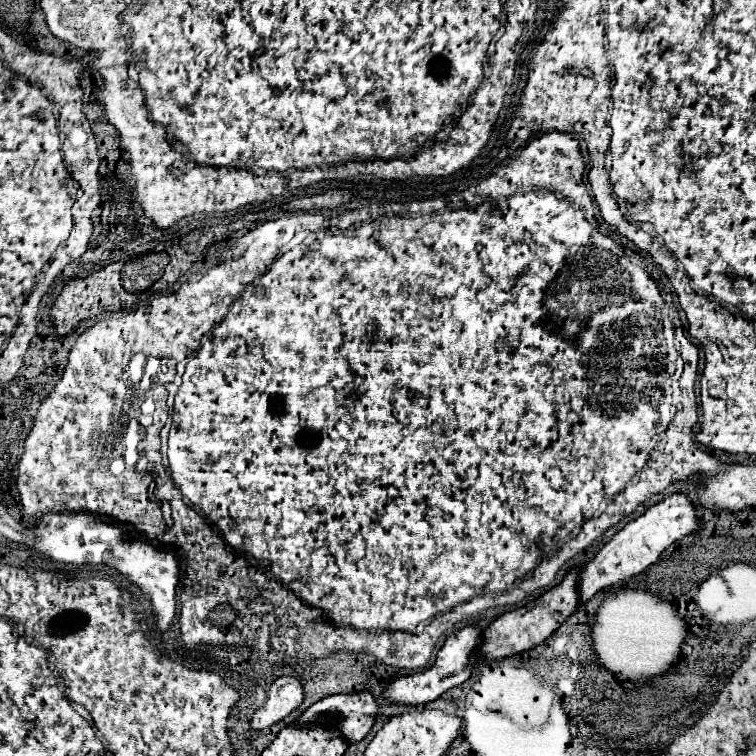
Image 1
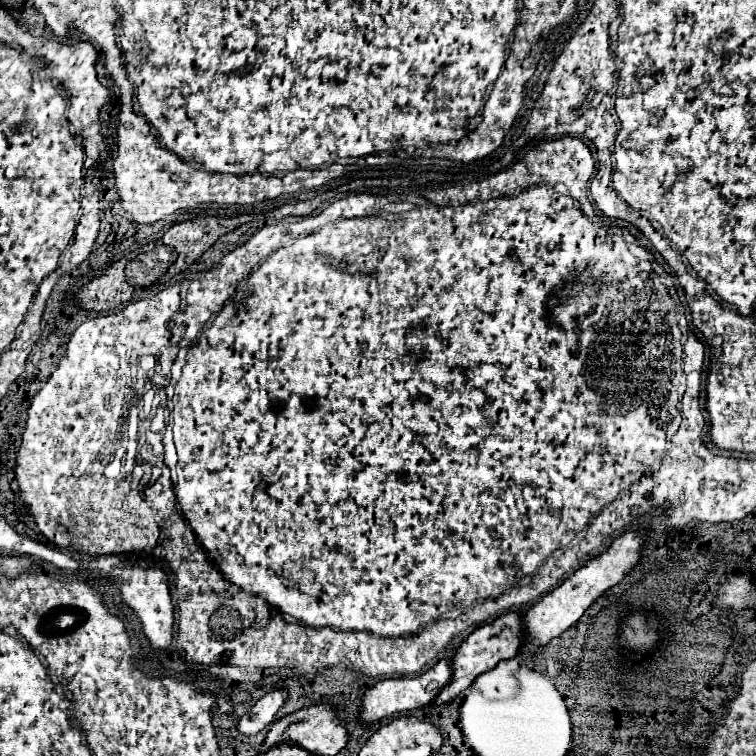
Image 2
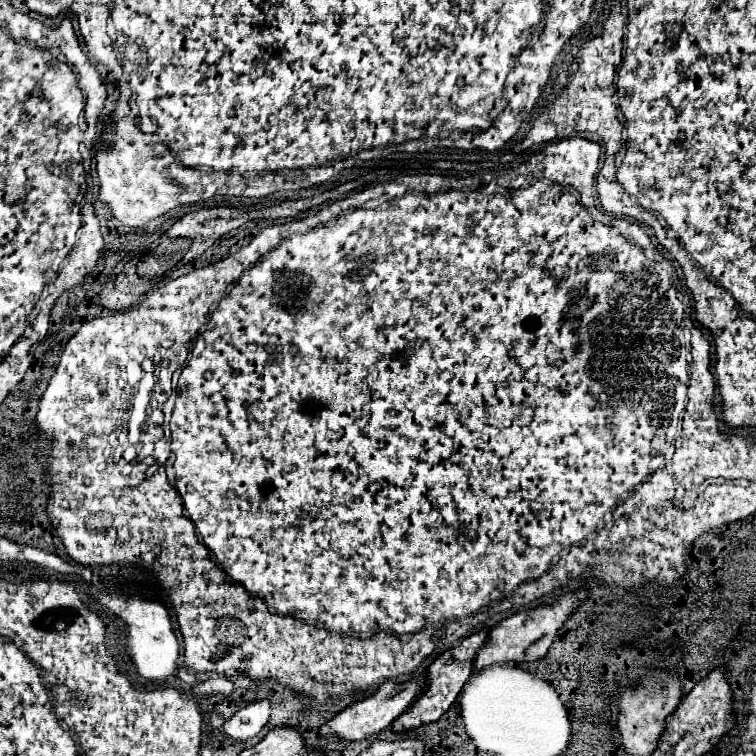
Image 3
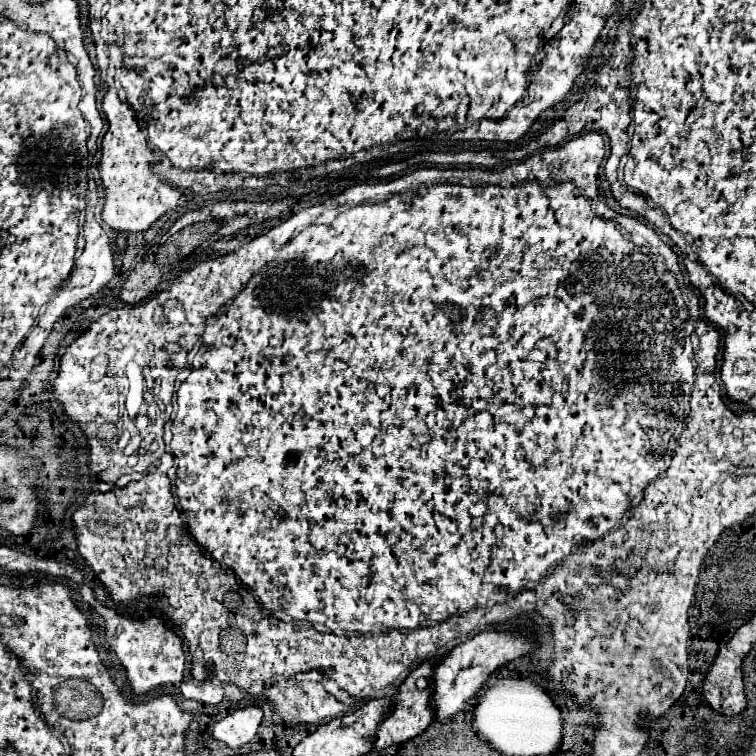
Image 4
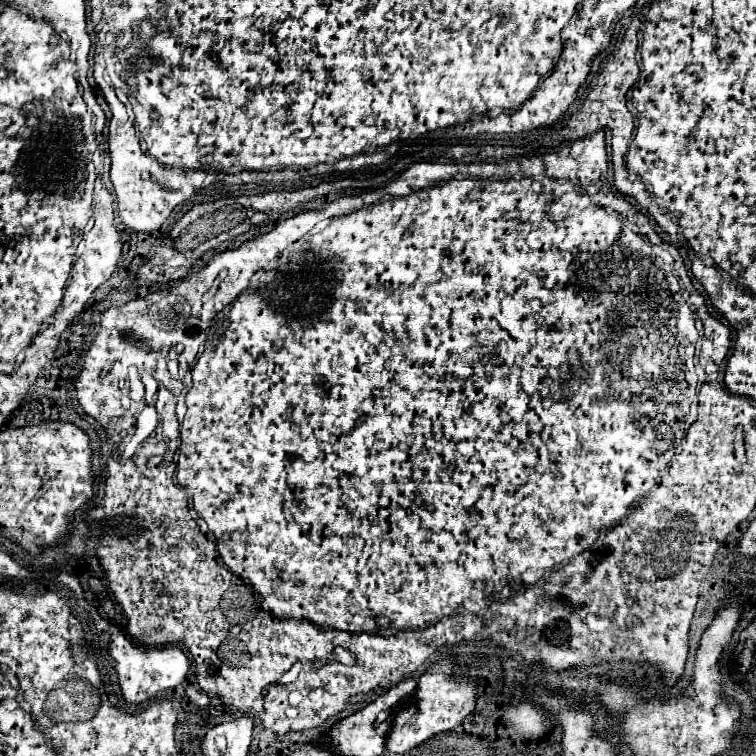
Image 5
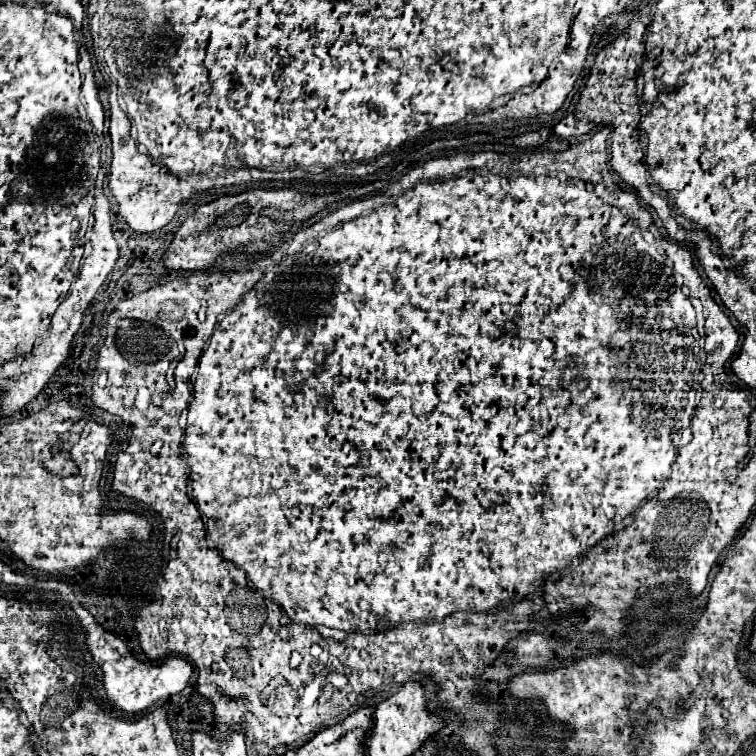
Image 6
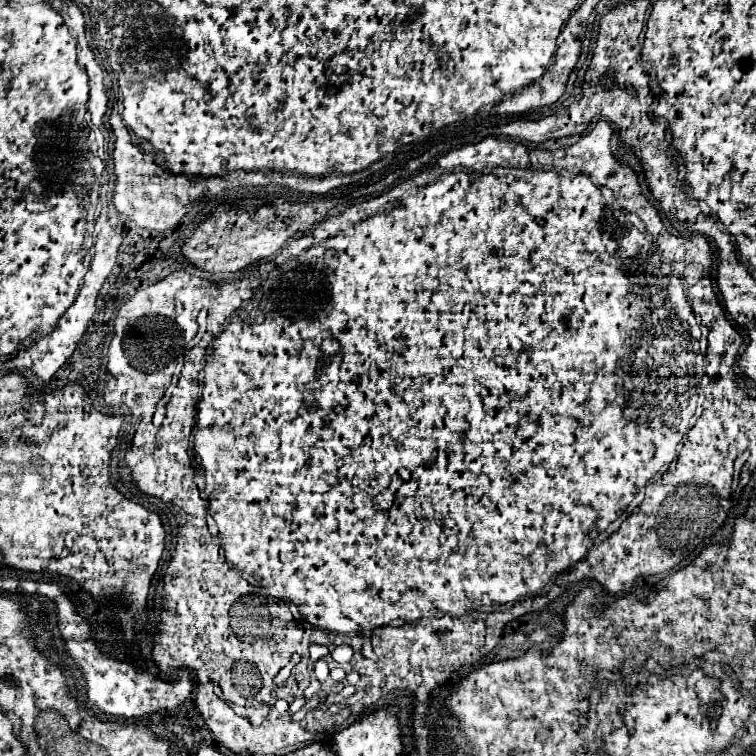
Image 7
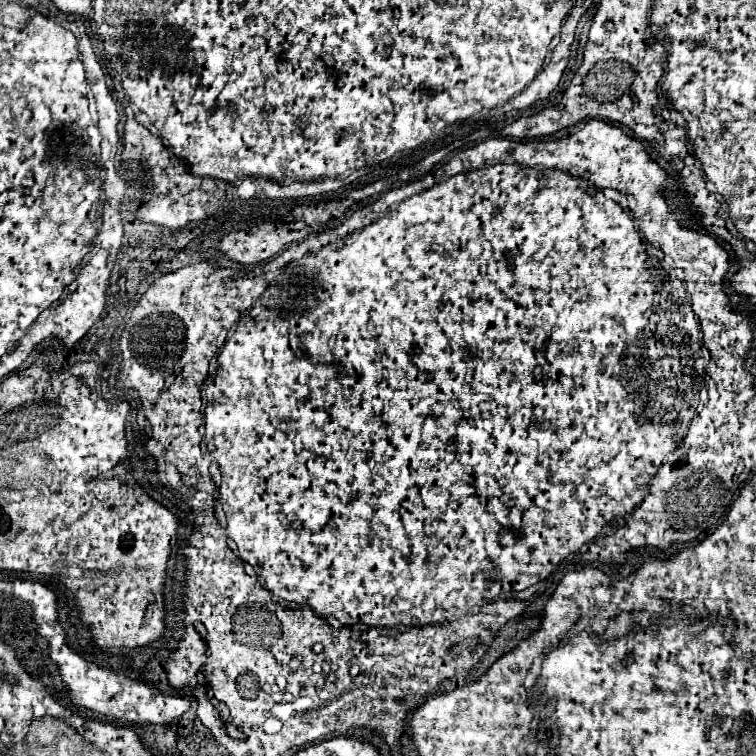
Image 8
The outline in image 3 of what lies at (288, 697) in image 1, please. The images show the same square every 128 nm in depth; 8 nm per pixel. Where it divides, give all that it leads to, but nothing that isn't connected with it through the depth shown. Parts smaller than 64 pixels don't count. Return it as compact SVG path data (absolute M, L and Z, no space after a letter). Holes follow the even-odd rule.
M260 700L238 710L230 720L226 720L224 730L228 736L236 740L248 740L266 726L268 718L270 718L270 700Z

